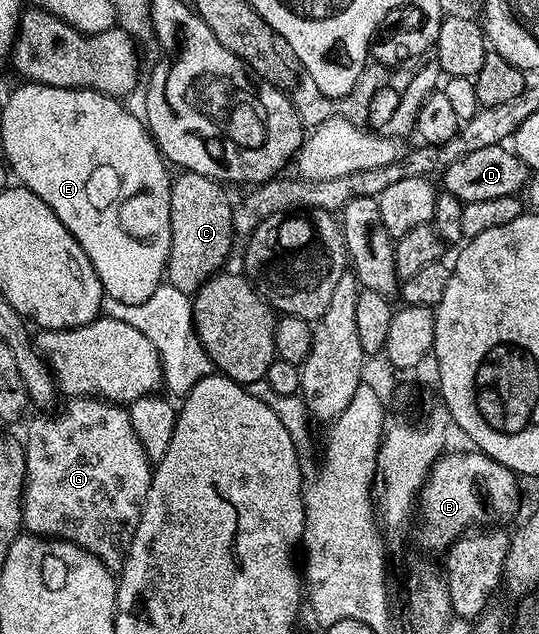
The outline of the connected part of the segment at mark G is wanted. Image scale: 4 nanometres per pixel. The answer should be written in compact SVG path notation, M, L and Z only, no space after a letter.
M75 396L64 402L66 404L54 416L35 417L29 424L29 433L23 436L25 445L25 493L21 495L21 523L26 533L55 540L65 540L69 544L74 544L91 554L95 554L95 558L99 558L103 562L103 566L107 566L110 572L117 574L125 565L129 547L135 538L135 530L139 526L141 507L145 504L147 490L153 481L151 460L145 455L140 442L137 440L135 430L131 426L128 407L113 404L110 400L98 400L95 396Z

